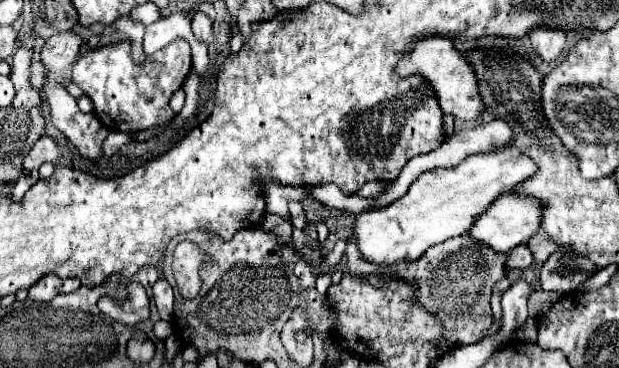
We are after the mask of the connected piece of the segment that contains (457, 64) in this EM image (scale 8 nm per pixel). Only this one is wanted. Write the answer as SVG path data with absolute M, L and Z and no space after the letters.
M428 37L428 39L416 41L414 49L398 65L398 73L400 75L410 75L410 73L422 75L434 87L442 111L450 113L458 119L476 121L476 119L480 119L480 115L486 109L484 101L480 97L480 87L478 87L478 77L476 77L474 67L468 63L468 59L464 55L460 55L456 51L454 43L446 37Z

